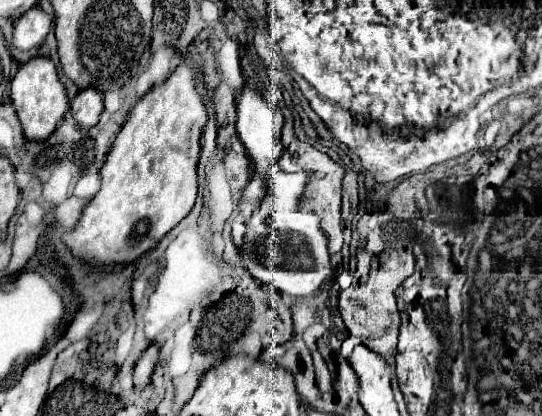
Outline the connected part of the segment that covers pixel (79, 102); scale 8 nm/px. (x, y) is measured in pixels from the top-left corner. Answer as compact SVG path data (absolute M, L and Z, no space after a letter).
M93 88L81 90L71 102L71 114L83 128L95 126L99 122L101 110L103 110L103 94Z

